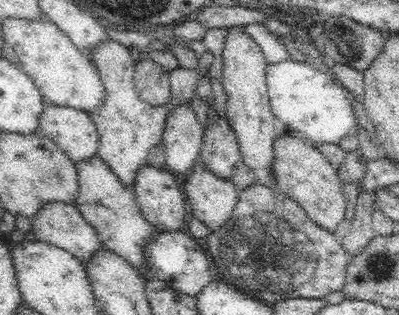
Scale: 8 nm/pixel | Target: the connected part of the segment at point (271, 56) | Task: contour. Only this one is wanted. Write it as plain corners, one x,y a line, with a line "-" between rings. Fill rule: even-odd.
264,24
243,26
242,33
246,33
260,47
267,65
275,65
281,61
291,61
291,54
279,36
267,29

